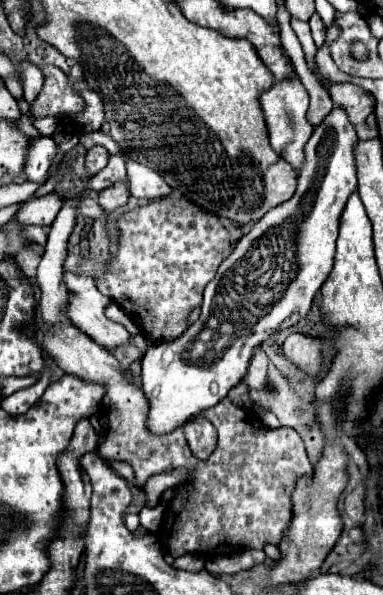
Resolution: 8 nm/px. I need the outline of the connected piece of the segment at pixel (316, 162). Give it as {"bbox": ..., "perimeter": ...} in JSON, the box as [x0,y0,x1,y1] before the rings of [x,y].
{"bbox":[142,108,358,434],"perimeter":[[[334,108],[330,110],[330,114],[318,124],[314,126],[314,132],[306,144],[306,164],[302,166],[302,172],[298,174],[298,188],[294,192],[294,196],[282,204],[278,204],[276,208],[272,208],[270,212],[266,212],[236,244],[236,248],[232,250],[232,254],[220,264],[216,278],[206,286],[204,290],[204,302],[202,302],[202,312],[200,318],[174,342],[156,342],[152,344],[150,352],[146,352],[146,356],[142,358],[142,390],[146,394],[146,398],[150,400],[150,416],[148,416],[148,428],[152,432],[158,434],[166,434],[172,432],[174,428],[178,428],[180,424],[184,424],[192,414],[198,414],[214,404],[218,404],[232,386],[236,386],[246,370],[248,370],[248,362],[250,362],[250,354],[256,346],[262,344],[262,340],[268,340],[272,336],[272,332],[282,330],[282,328],[290,328],[294,326],[300,318],[304,318],[312,306],[312,300],[316,296],[316,292],[320,290],[320,286],[324,284],[326,276],[330,274],[332,262],[334,262],[334,246],[336,246],[336,238],[338,238],[338,216],[342,214],[342,204],[346,204],[346,196],[350,196],[350,190],[356,190],[358,178],[356,178],[356,156],[354,156],[354,148],[358,144],[358,134],[356,134],[356,126],[350,122],[348,112],[344,108]]]}

